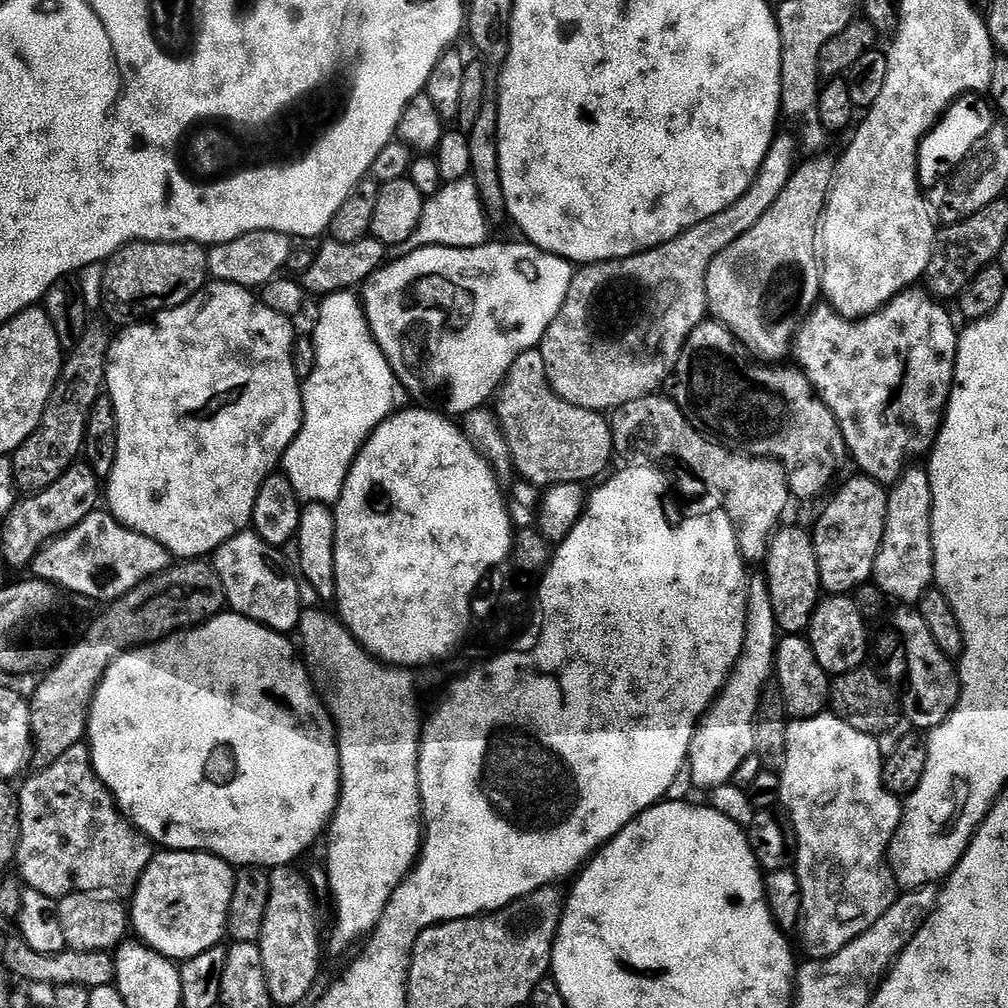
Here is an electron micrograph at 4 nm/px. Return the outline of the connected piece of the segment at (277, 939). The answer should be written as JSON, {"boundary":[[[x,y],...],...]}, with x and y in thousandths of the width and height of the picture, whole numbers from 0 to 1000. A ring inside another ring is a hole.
{"boundary":[[[290,859],[266,865],[268,895],[260,915],[256,939],[264,962],[264,974],[271,997],[294,996],[306,988],[310,975],[317,968],[317,925],[313,922],[313,901],[302,869]]]}

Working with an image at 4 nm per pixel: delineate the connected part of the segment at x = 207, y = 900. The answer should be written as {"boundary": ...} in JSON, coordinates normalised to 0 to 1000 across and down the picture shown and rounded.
{"boundary":[[[156,844],[130,890],[130,920],[142,936],[172,954],[192,950],[223,932],[233,874],[231,858],[207,845]]]}

